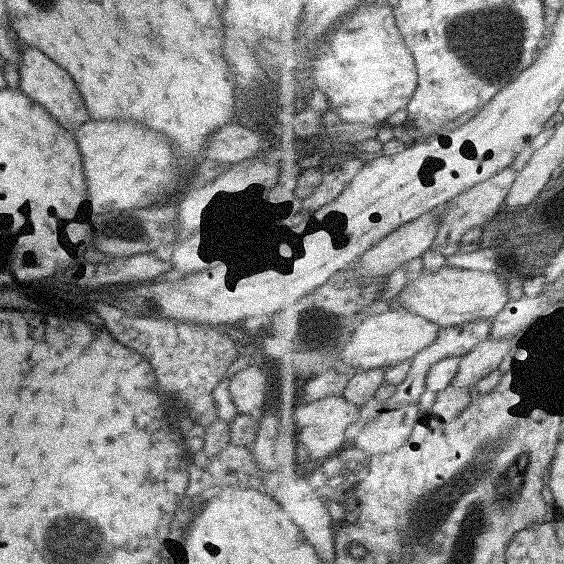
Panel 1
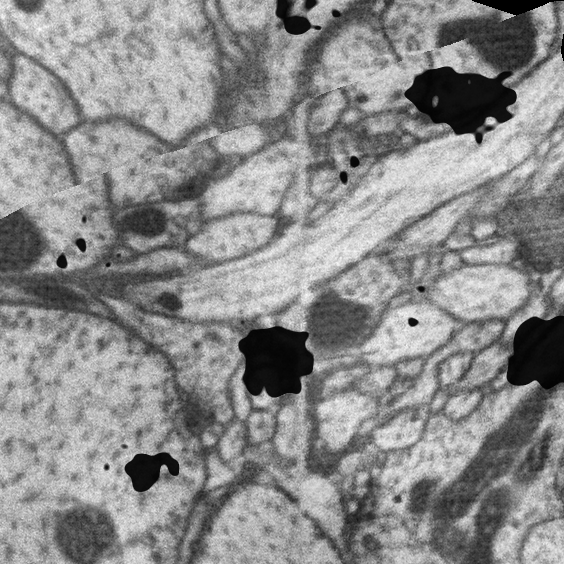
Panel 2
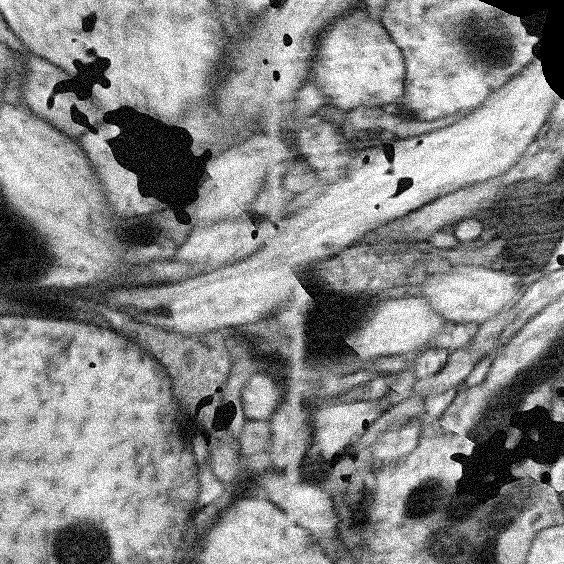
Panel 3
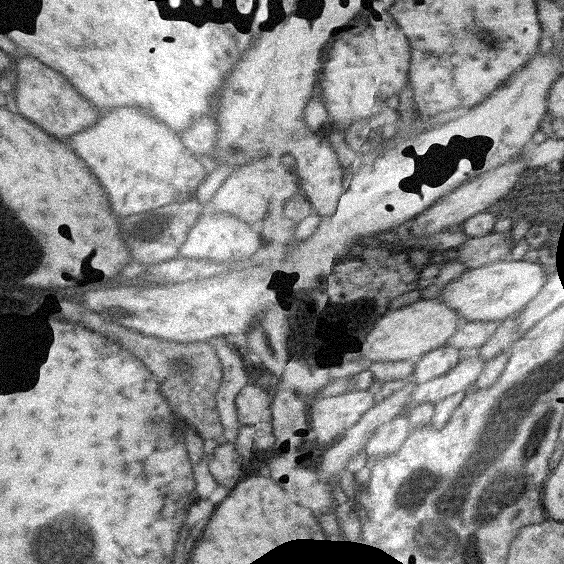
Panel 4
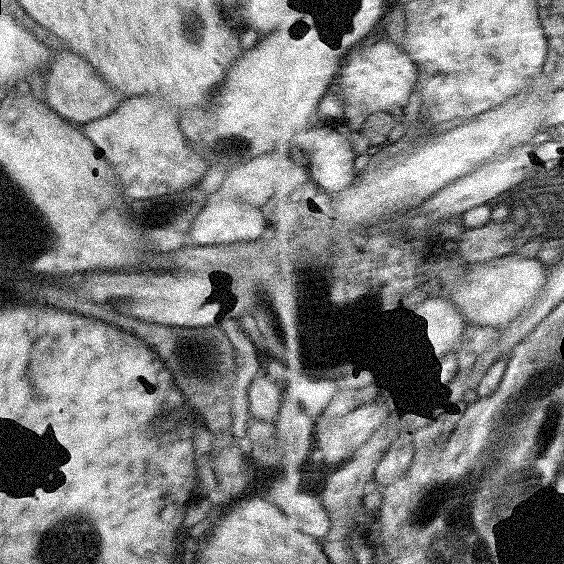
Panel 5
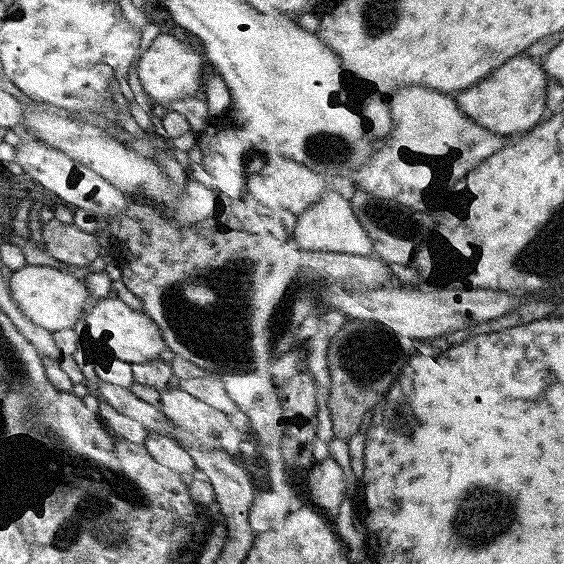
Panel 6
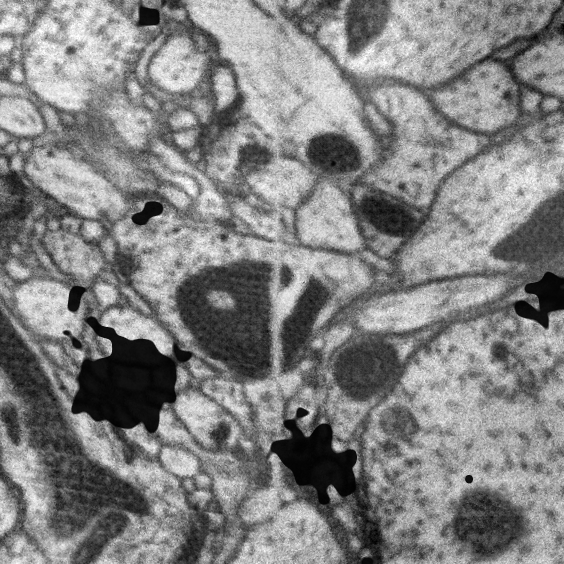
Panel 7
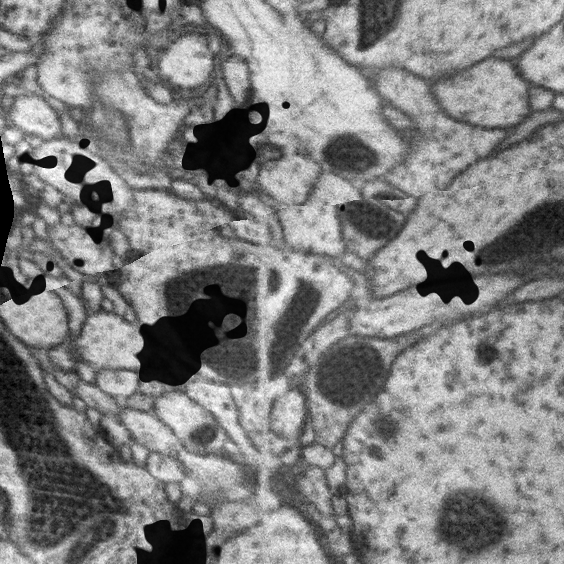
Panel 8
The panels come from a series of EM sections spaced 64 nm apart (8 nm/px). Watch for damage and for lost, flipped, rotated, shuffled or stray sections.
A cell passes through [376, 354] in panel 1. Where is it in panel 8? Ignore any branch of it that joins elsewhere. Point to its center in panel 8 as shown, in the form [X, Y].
[104, 342]

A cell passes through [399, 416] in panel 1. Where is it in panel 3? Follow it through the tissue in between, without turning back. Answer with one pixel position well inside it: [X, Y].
[405, 439]

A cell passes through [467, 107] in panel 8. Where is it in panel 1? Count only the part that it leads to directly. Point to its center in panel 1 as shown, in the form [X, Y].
[41, 81]

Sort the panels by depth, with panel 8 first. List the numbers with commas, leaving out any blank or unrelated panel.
8, 7, 6, 5, 4, 3, 2, 1

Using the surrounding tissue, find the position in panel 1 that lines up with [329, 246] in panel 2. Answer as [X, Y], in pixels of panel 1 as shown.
[315, 252]

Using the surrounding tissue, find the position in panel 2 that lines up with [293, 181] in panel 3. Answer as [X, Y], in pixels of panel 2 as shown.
[318, 188]

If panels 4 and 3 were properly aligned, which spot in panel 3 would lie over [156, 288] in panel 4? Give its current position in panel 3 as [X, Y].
[164, 287]

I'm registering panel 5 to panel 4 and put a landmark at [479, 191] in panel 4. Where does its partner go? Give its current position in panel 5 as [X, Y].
[477, 186]

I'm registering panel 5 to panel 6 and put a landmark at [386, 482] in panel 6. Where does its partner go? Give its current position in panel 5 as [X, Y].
[171, 479]

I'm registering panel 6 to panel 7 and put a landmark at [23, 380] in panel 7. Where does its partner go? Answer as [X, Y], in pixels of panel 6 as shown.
[8, 371]

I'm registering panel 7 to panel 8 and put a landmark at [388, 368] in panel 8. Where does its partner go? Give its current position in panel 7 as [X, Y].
[401, 364]

